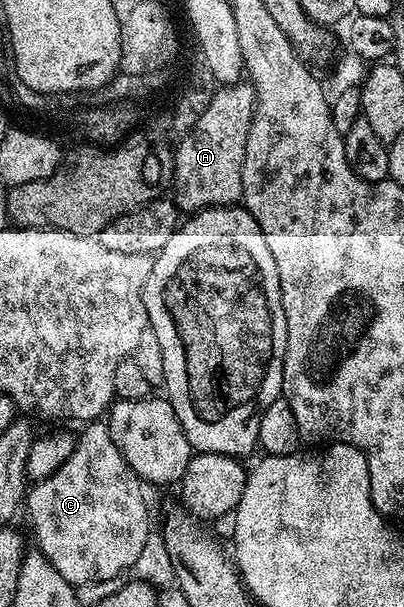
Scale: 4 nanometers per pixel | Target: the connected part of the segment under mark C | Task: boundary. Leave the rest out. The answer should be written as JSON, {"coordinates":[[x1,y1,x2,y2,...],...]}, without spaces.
{"coordinates":[[90,422,85,425,86,428,77,437,72,454,68,458,68,462,64,462,64,466,60,466,50,475,48,478,37,481,27,491,26,499,24,501,25,515,30,515,30,524,34,527,34,540,36,543,37,551,43,552,48,558,48,562,56,570,56,574,60,574,60,578,64,578,69,584,81,585,81,584,98,584,102,580,115,579,122,572,128,570,130,566,138,559,140,550,144,549,145,542,148,541,150,534,152,533,152,527,150,527,150,512,146,509,146,496,142,493,144,489,143,481,139,480,138,476,132,470,132,466,128,466,128,462,124,458,124,454,116,446,116,442,112,438,109,427,102,422]]}

